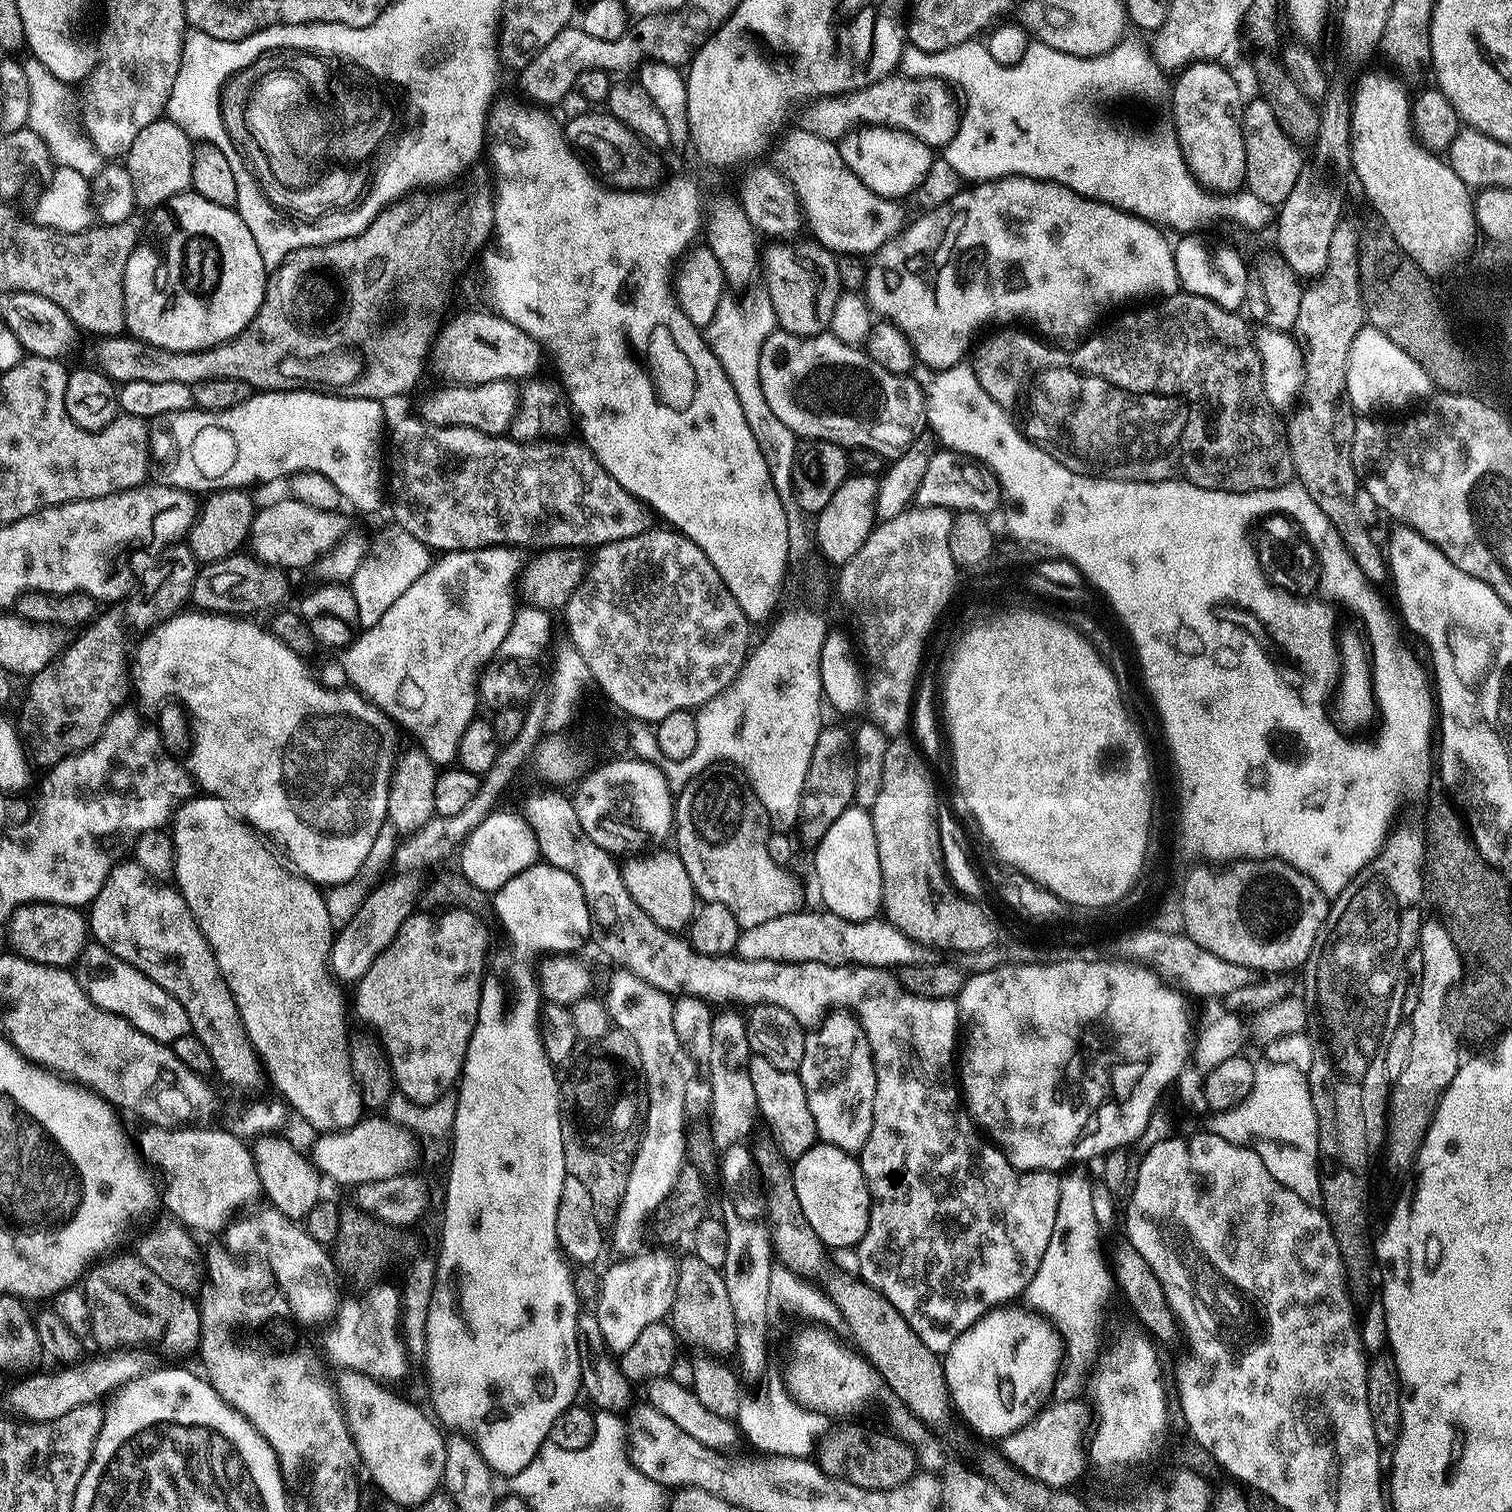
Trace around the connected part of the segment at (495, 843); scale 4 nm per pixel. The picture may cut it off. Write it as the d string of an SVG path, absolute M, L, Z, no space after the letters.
M493 811L467 837L467 846L468 853L464 856L462 874L470 882L474 882L474 886L489 894L495 894L503 884L510 882L510 878L532 867L541 855L536 833L519 811Z

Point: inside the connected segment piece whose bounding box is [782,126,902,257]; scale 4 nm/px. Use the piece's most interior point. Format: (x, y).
(845, 216)

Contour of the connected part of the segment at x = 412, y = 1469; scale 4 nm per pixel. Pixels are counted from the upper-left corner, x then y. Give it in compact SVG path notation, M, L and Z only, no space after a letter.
M349 1370L340 1374L334 1392L348 1433L356 1442L360 1464L368 1467L373 1482L388 1495L391 1503L401 1506L415 1506L437 1495L446 1466L446 1436L437 1421L427 1411L424 1413L410 1401L383 1388L379 1379Z

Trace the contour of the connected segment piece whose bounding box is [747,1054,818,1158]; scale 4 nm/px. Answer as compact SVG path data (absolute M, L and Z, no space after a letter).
M760 1054L749 1055L747 1069L750 1082L754 1086L756 1105L762 1108L763 1115L765 1112L772 1119L781 1153L788 1158L806 1154L806 1150L810 1150L812 1145L817 1143L818 1137L814 1114L810 1114L806 1090L802 1086L799 1075L780 1070L778 1066L774 1066L774 1062L767 1061Z

